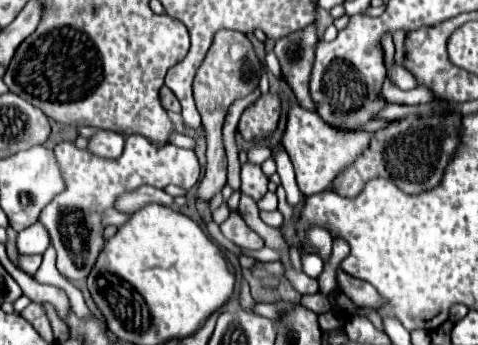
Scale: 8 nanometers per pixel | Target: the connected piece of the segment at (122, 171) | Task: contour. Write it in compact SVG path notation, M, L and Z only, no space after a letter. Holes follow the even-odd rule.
M132 134L126 138L124 152L118 158L100 158L100 156L92 154L90 150L76 148L74 142L56 144L54 152L58 156L58 162L62 164L62 174L66 176L66 190L62 194L58 194L42 210L40 222L50 232L52 244L58 252L56 266L68 280L84 280L84 278L88 278L90 270L94 268L94 264L106 244L106 240L102 236L104 234L102 216L108 208L114 206L118 196L132 192L134 188L140 188L146 184L154 186L154 188L166 188L168 184L176 184L176 186L190 190L200 178L200 164L192 150L176 148L174 144L154 144L152 140L148 140L146 136L140 136L140 134ZM70 210L82 210L84 226L88 226L88 230L90 230L88 236L84 238L86 246L82 250L82 256L78 256L76 250L72 250L70 246L64 246L62 232L58 230L62 212L70 212Z

